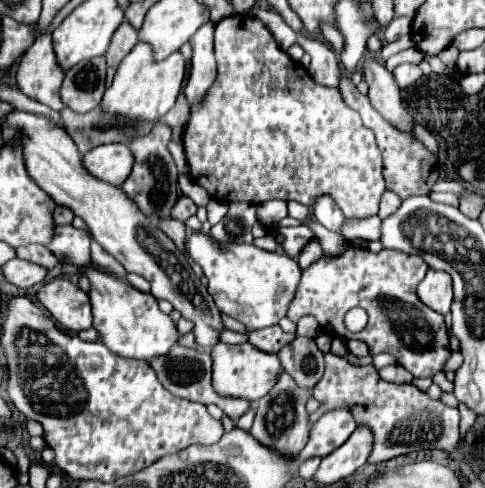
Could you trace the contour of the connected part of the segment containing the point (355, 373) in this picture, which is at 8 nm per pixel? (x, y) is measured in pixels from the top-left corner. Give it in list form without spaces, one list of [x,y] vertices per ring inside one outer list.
[[[326,355],[326,371],[312,391],[320,403],[318,411],[310,413],[308,421],[318,421],[324,413],[334,409],[348,409],[358,427],[368,427],[374,435],[374,447],[368,463],[380,463],[398,455],[408,455],[418,449],[440,449],[452,453],[458,445],[460,413],[440,401],[430,399],[414,385],[386,383],[378,377],[374,365],[350,365],[344,357]]]

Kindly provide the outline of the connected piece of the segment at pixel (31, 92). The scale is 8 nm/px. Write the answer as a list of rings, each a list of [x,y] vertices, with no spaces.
[[[40,35],[36,43],[22,55],[16,81],[18,89],[30,99],[48,105],[52,111],[62,111],[64,103],[60,101],[60,87],[64,71],[56,63],[50,41],[50,35]]]

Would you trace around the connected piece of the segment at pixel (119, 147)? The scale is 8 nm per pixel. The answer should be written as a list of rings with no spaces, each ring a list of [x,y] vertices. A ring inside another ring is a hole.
[[[108,143],[88,151],[82,157],[82,165],[96,179],[120,185],[124,183],[128,171],[132,171],[132,153],[124,143]]]

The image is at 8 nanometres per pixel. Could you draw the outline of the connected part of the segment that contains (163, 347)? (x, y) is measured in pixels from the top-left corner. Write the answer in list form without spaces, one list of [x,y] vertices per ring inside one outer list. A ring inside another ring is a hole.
[[[98,267],[86,269],[84,273],[92,283],[90,291],[90,305],[94,317],[92,327],[98,331],[100,341],[112,353],[126,359],[130,357],[130,359],[152,361],[156,357],[166,355],[170,347],[178,343],[180,333],[176,329],[176,323],[170,319],[170,315],[158,309],[158,301],[152,293],[142,293],[128,281],[116,279]]]

